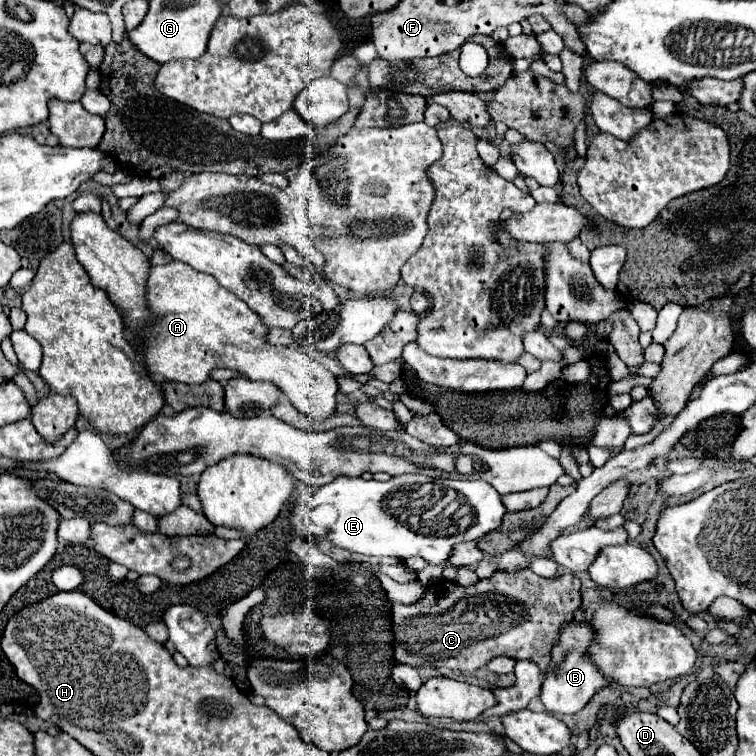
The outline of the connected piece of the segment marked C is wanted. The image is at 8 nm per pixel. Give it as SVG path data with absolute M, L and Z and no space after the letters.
M524 570L520 574L508 574L508 572L494 572L490 578L486 580L478 580L474 586L468 586L468 588L460 588L458 584L454 582L438 582L438 584L432 584L428 586L426 594L416 602L416 604L398 604L398 602L392 602L392 624L394 626L404 626L404 642L398 642L394 644L394 654L396 654L396 662L398 664L408 664L408 666L416 666L416 668L452 668L452 670L462 670L462 672L474 672L478 668L484 668L486 662L494 656L510 656L514 660L532 660L538 664L540 672L546 674L546 668L550 664L550 652L552 648L556 646L558 638L560 638L560 626L564 622L572 622L574 620L574 612L580 608L580 580L574 576L574 574L564 574L564 576L558 576L558 578L542 578L538 574L534 574L532 570Z

